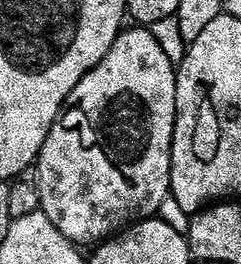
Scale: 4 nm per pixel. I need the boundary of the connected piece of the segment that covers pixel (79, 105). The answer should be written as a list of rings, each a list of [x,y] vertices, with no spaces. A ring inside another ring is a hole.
[[[124,29],[120,33],[119,39],[113,44],[113,48],[109,48],[105,60],[101,60],[101,64],[92,68],[81,80],[81,84],[77,84],[77,88],[73,88],[73,92],[67,98],[66,106],[59,113],[59,119],[51,125],[49,136],[37,159],[39,191],[41,192],[40,211],[45,216],[49,216],[53,228],[57,228],[57,232],[61,232],[61,236],[65,236],[70,242],[83,248],[102,244],[108,238],[126,230],[128,226],[156,217],[161,204],[171,193],[171,149],[175,139],[175,117],[177,116],[177,84],[175,83],[177,66],[174,61],[171,63],[166,48],[147,31],[150,29],[135,29],[139,30]]]

